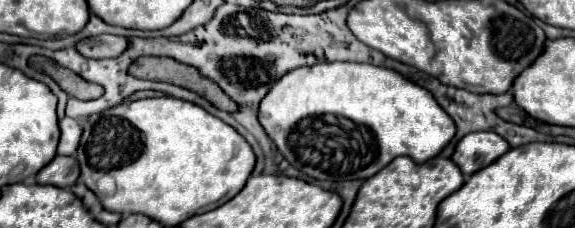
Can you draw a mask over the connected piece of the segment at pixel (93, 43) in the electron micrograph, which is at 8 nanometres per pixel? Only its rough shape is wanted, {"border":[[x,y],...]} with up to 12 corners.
{"border":[[125,36],[87,38],[77,50],[87,58],[117,58],[127,48]]}

